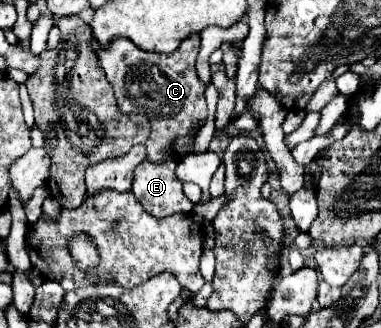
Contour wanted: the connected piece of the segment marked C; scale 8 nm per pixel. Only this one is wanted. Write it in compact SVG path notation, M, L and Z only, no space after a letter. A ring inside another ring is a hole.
M199 34L187 36L177 52L165 56L157 52L145 52L137 48L125 36L115 36L105 48L97 44L99 66L103 68L109 84L115 90L117 108L121 114L143 114L151 122L151 134L147 140L147 158L161 162L171 156L171 150L177 146L179 154L185 154L189 134L197 122L207 120L205 104L205 84L199 80L195 70L195 60L199 54Z

